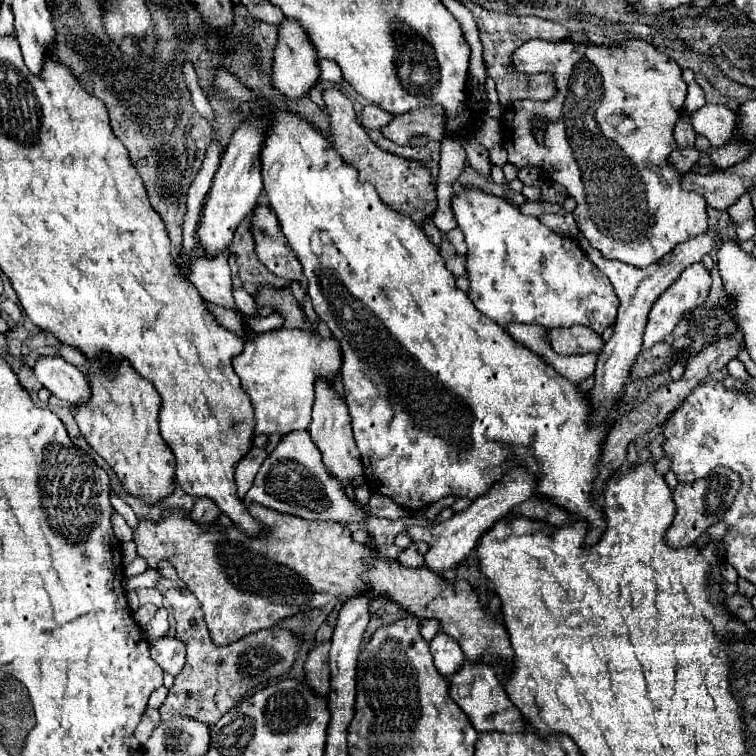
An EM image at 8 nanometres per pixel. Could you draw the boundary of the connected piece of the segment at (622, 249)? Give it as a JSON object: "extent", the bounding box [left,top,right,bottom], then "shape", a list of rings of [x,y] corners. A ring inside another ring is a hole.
{"extent":[502,40,708,268],"shape":[[[528,40],[526,44],[522,44],[514,56],[512,56],[512,62],[514,62],[514,68],[518,72],[524,72],[524,74],[550,74],[556,82],[556,94],[550,98],[550,100],[516,100],[510,108],[504,110],[502,114],[502,142],[504,142],[504,148],[508,152],[508,162],[518,166],[518,168],[524,168],[524,166],[540,166],[542,174],[548,178],[548,180],[554,180],[562,186],[566,186],[568,194],[572,198],[576,198],[578,206],[576,210],[572,212],[576,222],[578,222],[578,228],[580,232],[590,240],[590,244],[600,250],[606,258],[610,260],[620,260],[620,262],[626,262],[626,264],[632,264],[636,268],[646,268],[654,262],[658,262],[664,254],[668,254],[676,244],[682,244],[702,232],[706,232],[708,228],[708,214],[706,214],[706,200],[696,194],[696,192],[686,192],[680,188],[680,174],[668,166],[666,158],[668,154],[676,148],[676,142],[674,142],[674,136],[672,136],[672,130],[674,130],[674,124],[676,120],[680,118],[680,112],[682,112],[682,104],[686,100],[686,82],[682,80],[682,70],[680,66],[668,58],[666,54],[658,52],[652,44],[644,42],[644,40],[622,40],[620,44],[616,46],[596,46],[596,44],[572,44],[568,40],[562,40],[562,42],[546,42],[546,40]],[[536,120],[542,120],[546,124],[544,128],[544,142],[540,144],[536,140],[536,130],[532,128],[532,124]]]}

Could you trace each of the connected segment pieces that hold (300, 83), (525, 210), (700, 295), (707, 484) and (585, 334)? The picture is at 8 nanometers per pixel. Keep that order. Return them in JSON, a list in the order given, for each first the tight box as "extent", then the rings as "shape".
[{"extent":[272,20,318,100],"shape":[[[284,20],[280,24],[278,44],[276,44],[276,50],[274,50],[274,66],[272,66],[272,70],[274,70],[272,84],[282,94],[286,94],[292,100],[296,100],[302,94],[306,94],[316,84],[316,80],[318,80],[318,58],[316,58],[316,52],[312,48],[312,44],[308,42],[306,32],[294,20]]]},{"extent":[519,201,563,217],"shape":[[[543,201],[539,202],[527,202],[519,206],[520,211],[525,215],[532,215],[539,217],[545,213],[558,213],[562,212],[563,208],[558,203],[547,203]]]},{"extent":[644,262,712,350],"shape":[[[700,262],[692,264],[690,268],[686,268],[680,274],[680,278],[670,288],[666,288],[666,292],[662,292],[662,296],[658,296],[656,304],[652,306],[650,316],[648,316],[648,324],[646,324],[646,332],[644,332],[644,348],[650,350],[654,344],[668,340],[670,334],[672,334],[672,330],[678,326],[678,322],[684,320],[686,312],[692,312],[692,310],[704,306],[704,302],[708,298],[710,284],[712,284],[710,272]]]},{"extent":[666,468,740,548],"shape":[[[722,468],[706,478],[694,480],[694,484],[678,484],[674,488],[674,502],[676,502],[676,518],[666,534],[666,544],[672,548],[682,548],[692,544],[696,538],[700,538],[712,524],[720,522],[730,504],[734,502],[734,496],[738,494],[740,480],[734,472],[728,468]]]},{"extent":[548,326,604,354],"shape":[[[586,326],[548,330],[548,342],[558,354],[598,354],[604,348],[602,336]]]}]

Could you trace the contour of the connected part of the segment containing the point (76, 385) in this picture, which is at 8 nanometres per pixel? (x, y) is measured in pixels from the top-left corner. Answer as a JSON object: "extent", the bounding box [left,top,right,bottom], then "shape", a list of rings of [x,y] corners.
{"extent":[34,356,90,404],"shape":[[[38,356],[34,374],[50,394],[68,400],[70,404],[78,404],[90,396],[84,374],[62,356]]]}

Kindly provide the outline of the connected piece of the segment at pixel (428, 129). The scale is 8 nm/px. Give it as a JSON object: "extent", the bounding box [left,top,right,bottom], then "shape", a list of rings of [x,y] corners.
{"extent":[382,106,446,146],"shape":[[[426,106],[396,116],[382,134],[400,146],[422,146],[446,138],[446,114],[438,106]]]}

